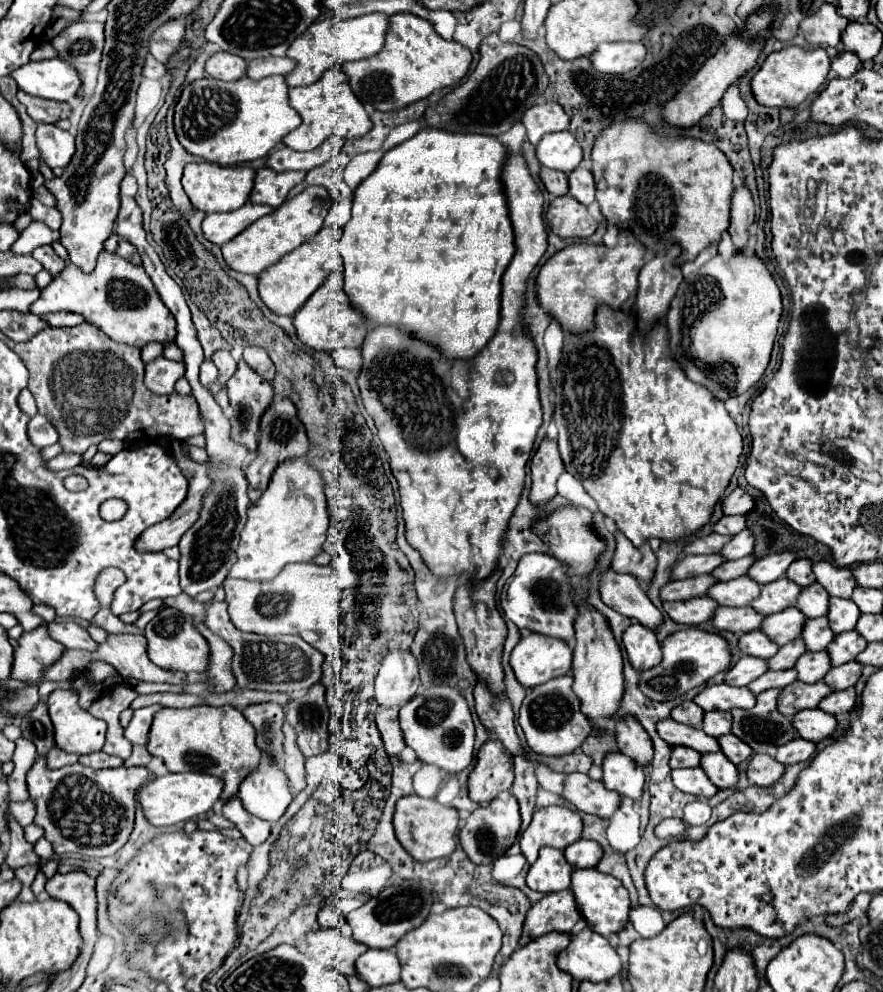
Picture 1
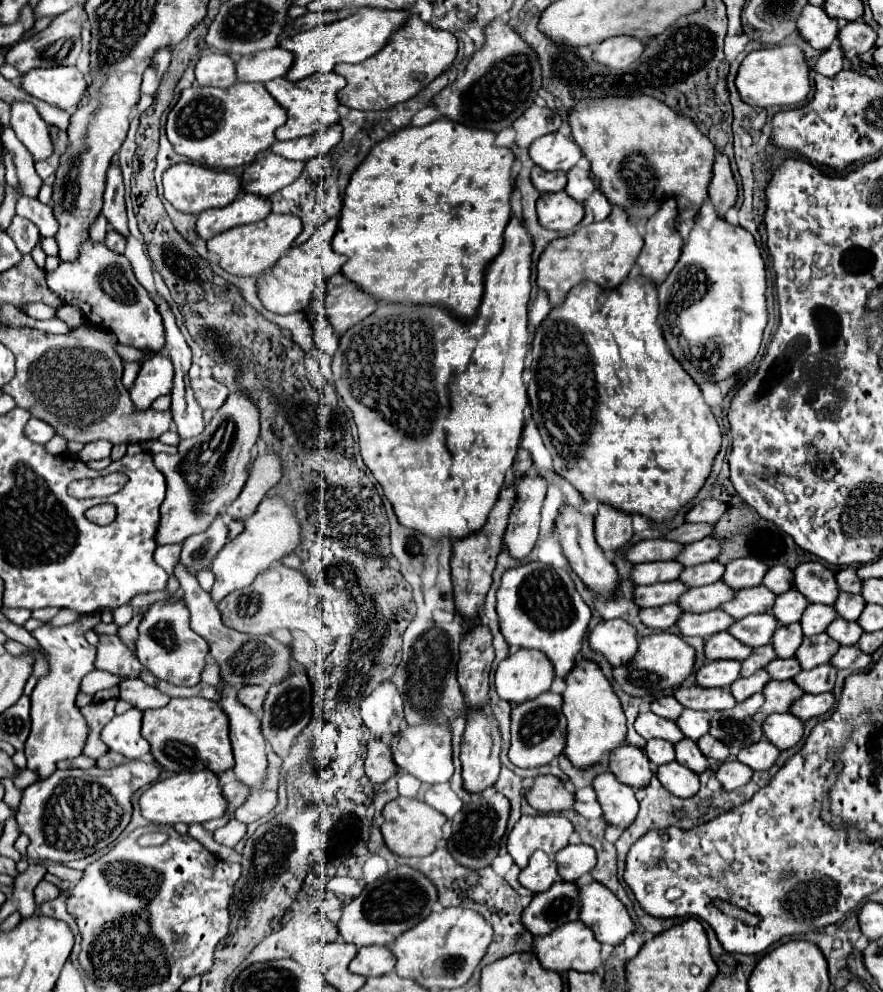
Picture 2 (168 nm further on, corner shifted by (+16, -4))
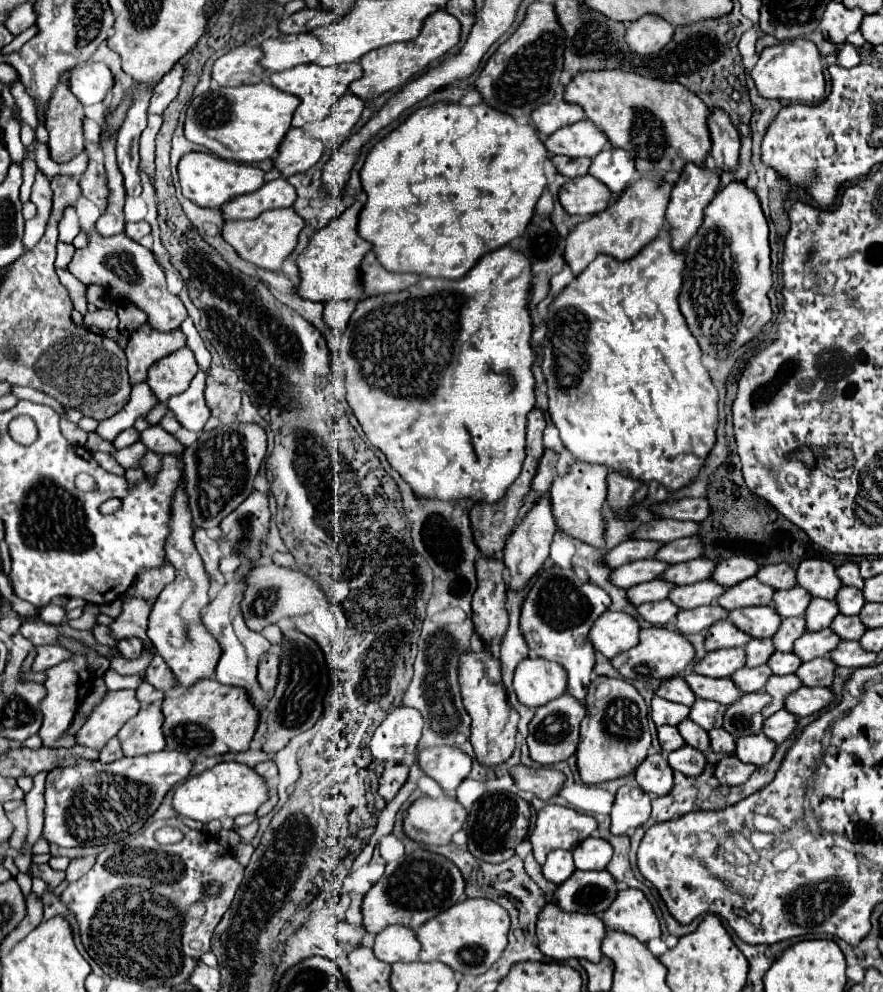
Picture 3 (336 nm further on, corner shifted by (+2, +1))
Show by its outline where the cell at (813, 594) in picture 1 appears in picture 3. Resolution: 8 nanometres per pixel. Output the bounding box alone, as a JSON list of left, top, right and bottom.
[774,586,810,618]

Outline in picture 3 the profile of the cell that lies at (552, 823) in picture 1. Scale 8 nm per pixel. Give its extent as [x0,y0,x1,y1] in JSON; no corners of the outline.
[530,804,598,866]

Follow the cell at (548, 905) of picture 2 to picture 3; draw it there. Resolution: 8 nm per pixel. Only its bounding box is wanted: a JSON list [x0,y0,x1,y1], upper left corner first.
[554,870,618,914]

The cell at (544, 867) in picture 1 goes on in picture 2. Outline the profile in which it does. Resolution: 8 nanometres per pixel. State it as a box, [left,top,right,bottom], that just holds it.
[518,851,558,893]

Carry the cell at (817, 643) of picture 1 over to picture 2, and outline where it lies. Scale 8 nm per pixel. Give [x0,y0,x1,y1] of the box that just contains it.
[772,623,804,659]

